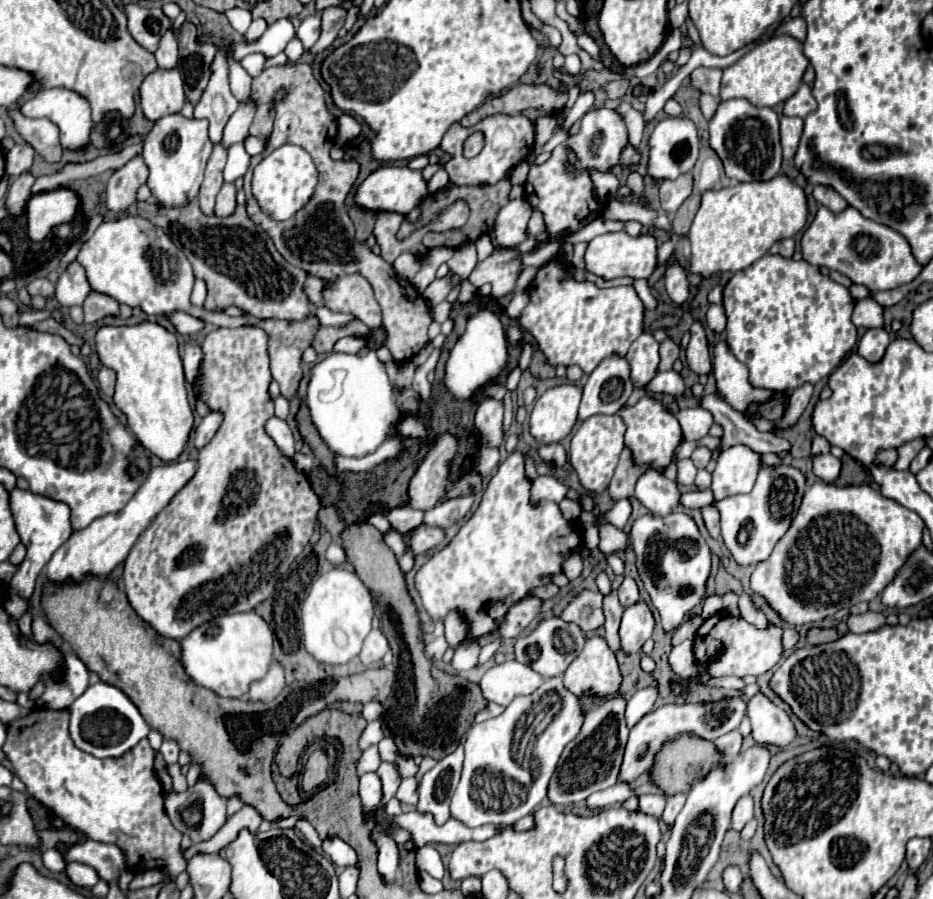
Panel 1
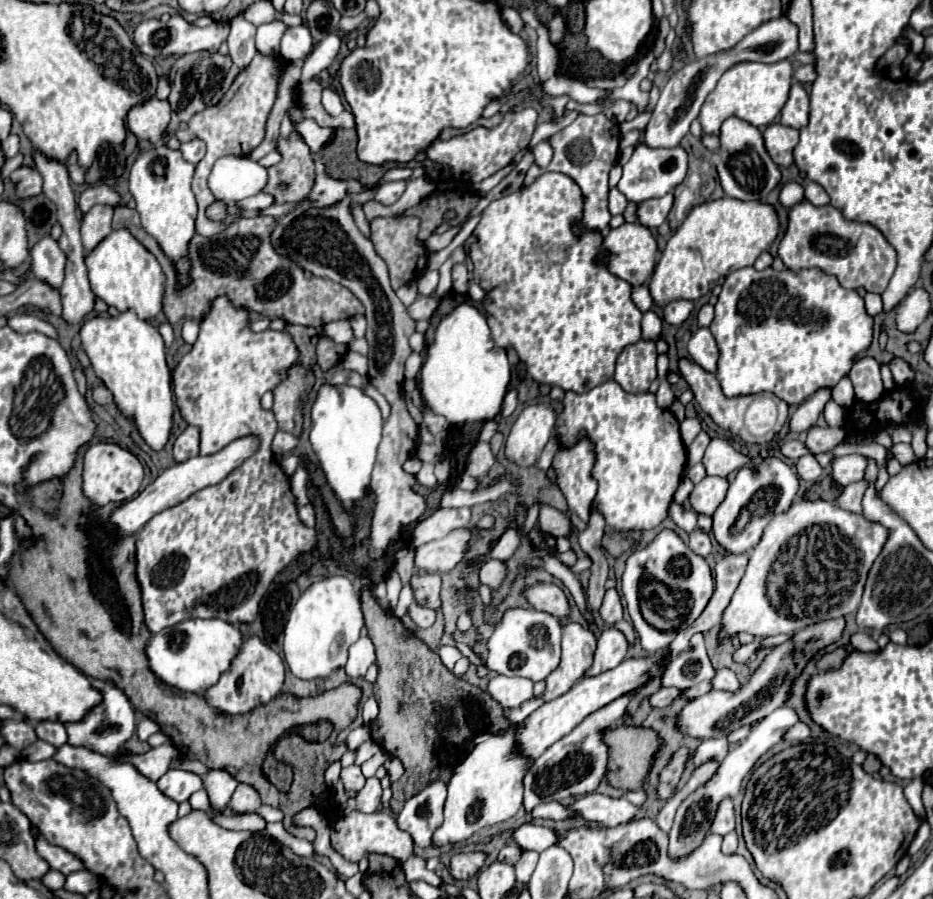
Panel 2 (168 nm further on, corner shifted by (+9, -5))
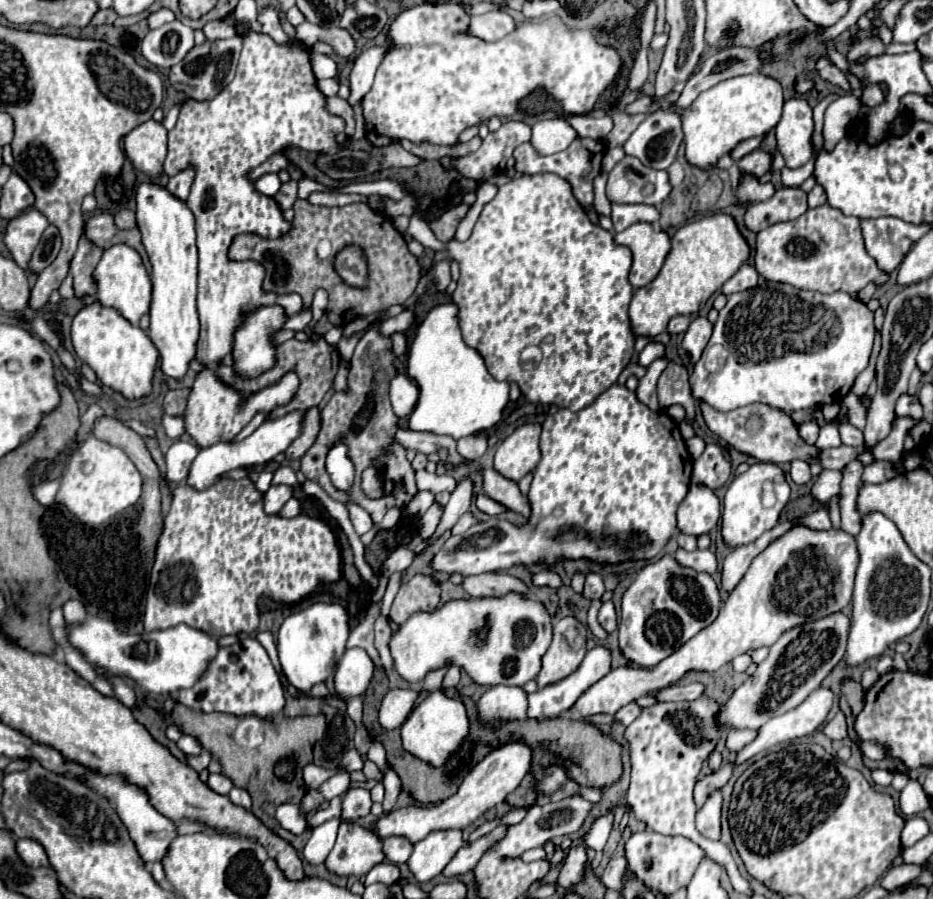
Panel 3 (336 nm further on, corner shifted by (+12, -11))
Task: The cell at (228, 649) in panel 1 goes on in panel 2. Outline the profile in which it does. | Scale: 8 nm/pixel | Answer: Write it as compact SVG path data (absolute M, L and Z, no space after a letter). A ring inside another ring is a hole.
M188 618L188 620L178 622L174 628L166 628L158 634L152 634L150 640L144 644L148 666L164 684L202 696L226 672L226 666L230 666L230 658L234 658L234 654L238 654L238 646L242 644L242 634L240 634L238 626L230 626L228 622L222 622L222 620L190 620ZM174 628L176 628L176 632L184 634L184 644L182 646L176 646Z

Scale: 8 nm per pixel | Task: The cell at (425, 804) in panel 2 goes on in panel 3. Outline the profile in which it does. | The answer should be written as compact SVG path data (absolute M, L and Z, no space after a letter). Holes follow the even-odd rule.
M387 836L387 840L383 840L383 850L387 854L387 860L401 864L407 862L411 856L411 840L403 840L403 836Z

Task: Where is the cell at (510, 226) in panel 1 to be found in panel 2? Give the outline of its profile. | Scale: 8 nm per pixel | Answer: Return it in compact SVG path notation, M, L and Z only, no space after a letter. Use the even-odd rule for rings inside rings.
M544 172L530 186L522 186L520 190L516 190L512 194L506 194L506 196L502 196L498 200L492 200L486 206L486 210L480 216L478 226L472 232L476 236L476 242L470 248L470 260L474 264L474 272L472 272L474 282L486 292L482 304L484 304L484 314L486 314L486 322L490 326L490 338L492 338L494 346L500 348L500 350L514 348L518 358L526 364L526 374L534 382L548 384L548 386L558 386L564 392L572 390L576 394L586 394L586 390L592 390L594 386L600 386L600 384L612 380L614 368L616 368L616 360L622 354L622 350L626 346L636 344L640 340L640 322L642 322L642 312L636 308L636 304L632 302L632 296L630 296L632 294L632 286L626 280L614 276L608 270L606 262L604 262L604 258L608 254L600 250L602 240L604 240L602 234L598 230L584 230L582 234L574 232L574 224L580 222L580 218L582 218L582 208L584 208L582 202L584 202L582 200L582 192L580 192L578 184L570 176L566 176L562 172Z

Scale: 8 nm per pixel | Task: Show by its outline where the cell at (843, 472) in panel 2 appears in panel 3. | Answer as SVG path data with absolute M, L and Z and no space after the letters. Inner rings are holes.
M823 470L811 488L813 498L823 504L829 502L831 496L837 496L841 492L841 478L843 478L841 470Z

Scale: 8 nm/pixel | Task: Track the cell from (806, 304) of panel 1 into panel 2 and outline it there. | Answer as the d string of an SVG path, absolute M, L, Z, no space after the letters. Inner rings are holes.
M752 266L730 274L716 302L716 316L710 324L716 340L718 360L716 378L726 398L772 392L790 406L802 404L820 388L834 388L856 362L856 356L870 348L874 318L866 312L864 300L856 290L846 290L830 274L818 268L790 272L766 268L756 272Z

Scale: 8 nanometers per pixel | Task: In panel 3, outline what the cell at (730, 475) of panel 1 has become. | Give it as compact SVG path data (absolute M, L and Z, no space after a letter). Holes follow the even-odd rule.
M691 486L677 510L677 526L685 534L707 534L721 518L721 502L707 486Z

